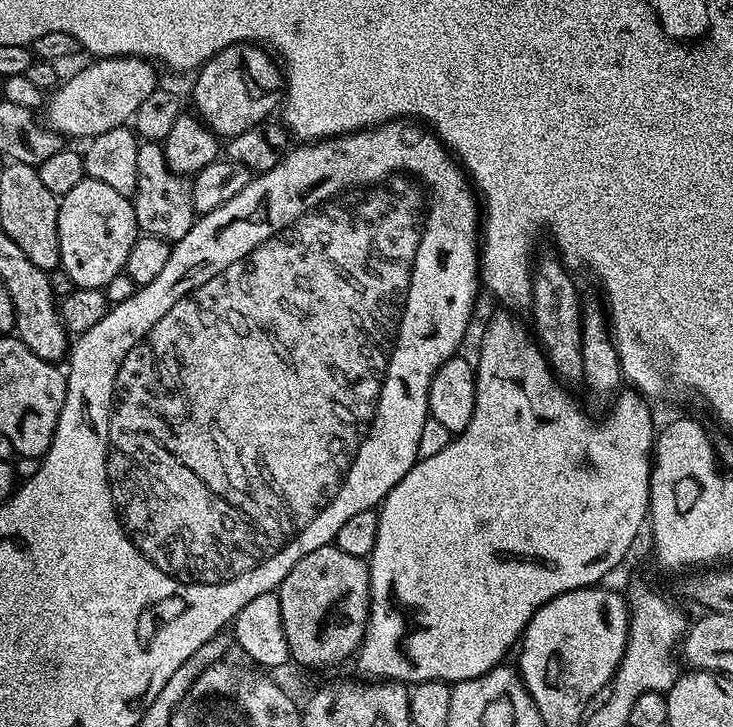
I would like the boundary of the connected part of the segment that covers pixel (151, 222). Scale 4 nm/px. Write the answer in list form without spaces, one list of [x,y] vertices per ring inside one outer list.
[[[156,142],[141,143],[138,150],[138,174],[140,177],[136,187],[136,195],[131,197],[132,209],[136,215],[137,229],[143,235],[162,238],[169,242],[186,238],[186,234],[190,234],[190,226],[198,218],[198,213],[194,210],[194,202],[192,201],[191,179],[186,176],[178,176],[170,170],[170,166],[164,157],[164,149]]]

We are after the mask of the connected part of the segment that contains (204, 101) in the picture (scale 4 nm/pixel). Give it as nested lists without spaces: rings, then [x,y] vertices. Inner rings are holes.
[[[259,44],[226,46],[226,50],[209,56],[195,76],[192,104],[197,109],[193,109],[218,138],[238,136],[243,131],[263,124],[275,108],[277,111],[281,107],[284,73],[281,65],[270,55],[269,49]]]

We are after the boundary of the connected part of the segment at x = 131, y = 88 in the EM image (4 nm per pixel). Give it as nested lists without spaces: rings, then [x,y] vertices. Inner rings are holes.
[[[108,54],[91,62],[93,64],[78,69],[69,80],[67,77],[47,97],[46,123],[65,138],[91,138],[106,134],[106,130],[125,127],[135,117],[138,106],[142,106],[142,102],[146,102],[146,98],[150,98],[150,94],[157,91],[157,65],[143,56]]]

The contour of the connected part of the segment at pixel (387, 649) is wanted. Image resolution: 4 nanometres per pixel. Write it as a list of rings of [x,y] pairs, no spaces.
[[[500,310],[500,311],[504,311],[504,312],[500,312],[500,313],[498,313],[498,314],[497,314],[497,316],[496,316],[496,317],[494,317],[494,318],[493,318],[493,320],[492,320],[492,321],[490,321],[490,322],[489,322],[489,324],[488,324],[488,325],[486,325],[486,326],[485,326],[485,328],[484,328],[484,337],[482,337],[482,338],[481,338],[481,340],[480,340],[480,357],[478,357],[478,358],[477,358],[477,357],[475,357],[475,360],[474,360],[474,367],[475,367],[475,370],[476,370],[476,397],[475,397],[475,398],[474,398],[474,414],[473,414],[473,415],[472,415],[472,417],[471,417],[471,418],[470,418],[470,426],[466,426],[466,430],[462,430],[462,431],[461,431],[461,432],[459,432],[459,434],[456,434],[456,435],[453,435],[453,436],[452,436],[452,437],[451,437],[451,439],[449,439],[449,441],[448,441],[448,445],[447,445],[447,446],[445,446],[445,447],[444,447],[444,448],[443,448],[443,449],[442,449],[442,450],[438,450],[438,454],[430,454],[430,458],[426,458],[426,459],[425,459],[425,460],[421,460],[421,459],[417,459],[417,461],[416,461],[416,465],[415,465],[415,466],[413,466],[413,467],[412,467],[412,469],[411,469],[411,470],[410,470],[410,471],[409,471],[409,472],[407,472],[407,473],[406,473],[406,475],[404,475],[404,477],[402,477],[402,478],[401,478],[401,479],[400,479],[400,481],[398,481],[398,483],[396,483],[396,485],[395,485],[395,486],[394,486],[394,487],[392,487],[392,489],[391,489],[391,490],[390,490],[390,491],[388,491],[388,494],[387,494],[387,496],[385,496],[385,497],[384,497],[384,499],[383,499],[383,501],[382,501],[382,503],[381,503],[381,504],[380,504],[380,505],[379,505],[379,508],[378,508],[378,519],[377,519],[377,522],[376,522],[376,541],[375,541],[375,542],[374,542],[374,546],[373,546],[373,547],[372,547],[372,554],[371,554],[371,557],[370,557],[370,563],[369,563],[369,564],[368,564],[368,573],[369,573],[369,574],[370,574],[370,598],[371,598],[371,599],[372,599],[372,601],[371,601],[371,602],[369,602],[369,603],[368,603],[368,628],[367,628],[367,629],[366,629],[366,630],[365,630],[365,632],[364,632],[364,641],[362,641],[362,643],[361,643],[361,644],[360,644],[360,650],[359,650],[359,652],[357,652],[357,653],[356,653],[356,655],[355,655],[355,657],[354,657],[354,665],[355,665],[355,664],[356,664],[356,668],[357,668],[357,670],[358,670],[358,671],[360,671],[360,672],[361,672],[361,674],[362,674],[362,675],[364,675],[364,676],[361,676],[361,677],[364,677],[364,678],[367,678],[367,679],[368,679],[368,680],[369,680],[369,681],[372,681],[372,682],[399,682],[399,683],[401,683],[401,684],[403,684],[403,685],[405,685],[405,686],[411,686],[411,685],[414,685],[414,684],[421,684],[421,683],[422,683],[422,682],[426,682],[426,681],[427,681],[427,680],[447,680],[447,681],[449,681],[449,682],[455,682],[455,681],[457,681],[457,680],[469,680],[469,679],[470,679],[470,678],[478,678],[478,677],[479,677],[479,676],[481,676],[481,675],[482,675],[482,674],[486,674],[486,673],[487,673],[487,672],[489,672],[489,671],[490,671],[490,670],[491,670],[491,669],[492,669],[492,668],[495,668],[495,667],[497,667],[497,665],[499,665],[499,664],[500,664],[500,663],[501,663],[501,661],[503,661],[503,660],[500,660],[500,659],[502,659],[502,658],[503,658],[503,656],[504,656],[504,655],[506,655],[506,654],[507,654],[507,652],[508,652],[508,651],[510,651],[510,650],[511,650],[511,648],[512,648],[512,651],[513,651],[513,649],[515,649],[515,648],[516,648],[516,647],[517,647],[517,644],[518,644],[518,641],[519,641],[519,639],[520,639],[520,637],[521,637],[521,636],[523,636],[523,635],[524,635],[524,628],[525,628],[525,626],[527,626],[527,625],[528,625],[528,623],[529,623],[529,622],[530,622],[530,618],[534,618],[534,614],[535,614],[535,613],[536,613],[536,612],[537,612],[537,611],[538,611],[538,609],[539,609],[539,608],[540,608],[540,607],[541,607],[541,606],[542,606],[542,605],[544,605],[544,604],[545,604],[545,603],[546,603],[546,602],[550,602],[550,601],[551,601],[551,600],[552,600],[552,599],[553,599],[553,598],[554,598],[554,597],[556,597],[556,596],[561,596],[561,595],[562,595],[562,594],[566,594],[566,593],[567,593],[567,592],[573,592],[573,591],[574,591],[574,590],[578,590],[578,589],[579,589],[579,588],[590,588],[590,587],[593,587],[593,586],[596,586],[596,585],[599,585],[599,584],[600,584],[600,583],[601,583],[601,581],[603,581],[603,580],[600,580],[600,579],[602,579],[602,578],[603,578],[603,576],[604,576],[604,575],[606,575],[606,574],[607,574],[607,572],[612,572],[612,571],[614,571],[614,570],[615,570],[615,568],[616,568],[616,567],[618,567],[618,566],[620,566],[620,567],[621,567],[621,565],[623,565],[623,564],[624,564],[624,563],[625,563],[625,561],[624,561],[624,560],[625,560],[625,558],[626,558],[626,552],[627,552],[627,551],[628,551],[628,550],[629,550],[629,549],[630,549],[630,544],[631,544],[631,542],[632,542],[632,541],[633,541],[633,540],[634,540],[634,536],[635,536],[635,535],[636,535],[636,534],[638,534],[638,530],[639,530],[639,529],[640,529],[640,528],[642,528],[642,527],[645,527],[645,524],[646,524],[646,501],[648,501],[648,499],[649,499],[649,498],[650,498],[650,478],[651,478],[651,477],[652,477],[652,465],[653,465],[653,463],[654,463],[654,441],[655,441],[655,438],[656,438],[656,433],[657,433],[657,429],[656,429],[656,428],[655,428],[655,427],[653,427],[653,428],[652,428],[652,412],[651,412],[651,410],[650,410],[650,409],[648,409],[648,404],[647,404],[647,402],[646,402],[646,401],[644,401],[644,400],[647,400],[647,399],[645,399],[645,397],[644,397],[644,396],[643,396],[643,395],[641,395],[641,393],[640,393],[640,392],[639,392],[639,391],[636,391],[636,390],[632,390],[632,391],[633,391],[633,392],[626,392],[626,390],[624,390],[624,391],[621,391],[621,392],[620,392],[620,393],[619,393],[619,395],[617,395],[617,396],[616,396],[616,397],[615,397],[615,399],[614,399],[614,400],[612,400],[612,402],[611,402],[611,404],[610,404],[610,407],[609,407],[609,408],[608,408],[608,409],[607,409],[607,411],[609,411],[609,412],[608,412],[608,417],[606,417],[606,418],[605,418],[605,420],[591,420],[591,418],[590,418],[590,417],[588,417],[588,416],[587,416],[587,414],[586,414],[586,413],[584,413],[584,412],[583,412],[583,410],[582,410],[582,409],[580,409],[580,408],[579,408],[579,406],[578,406],[578,405],[576,405],[576,400],[575,400],[575,398],[574,398],[574,397],[572,397],[572,396],[571,396],[571,394],[570,394],[570,393],[568,393],[568,392],[571,392],[571,391],[569,391],[569,389],[568,389],[568,388],[567,388],[567,387],[565,387],[565,385],[564,385],[564,384],[563,384],[563,383],[561,383],[561,381],[560,381],[560,380],[558,380],[558,379],[557,379],[557,376],[556,376],[556,375],[555,375],[555,373],[554,373],[554,372],[553,372],[553,371],[552,371],[552,367],[551,367],[551,365],[550,365],[550,364],[549,364],[549,362],[548,362],[548,358],[547,358],[547,356],[545,356],[545,354],[544,354],[544,352],[543,352],[543,351],[542,351],[542,348],[541,348],[541,346],[540,346],[540,344],[539,344],[539,343],[537,343],[537,341],[536,341],[536,340],[535,340],[535,339],[534,339],[534,336],[533,336],[533,333],[532,333],[532,332],[531,332],[531,331],[530,331],[530,328],[529,328],[529,325],[528,325],[528,324],[527,324],[527,323],[526,323],[526,325],[524,325],[524,324],[523,324],[523,322],[522,322],[522,321],[520,321],[520,320],[515,320],[515,318],[514,318],[514,317],[512,317],[512,316],[511,316],[511,314],[510,314],[510,313],[508,313],[508,312],[511,312],[511,311],[508,311],[508,310]]]

